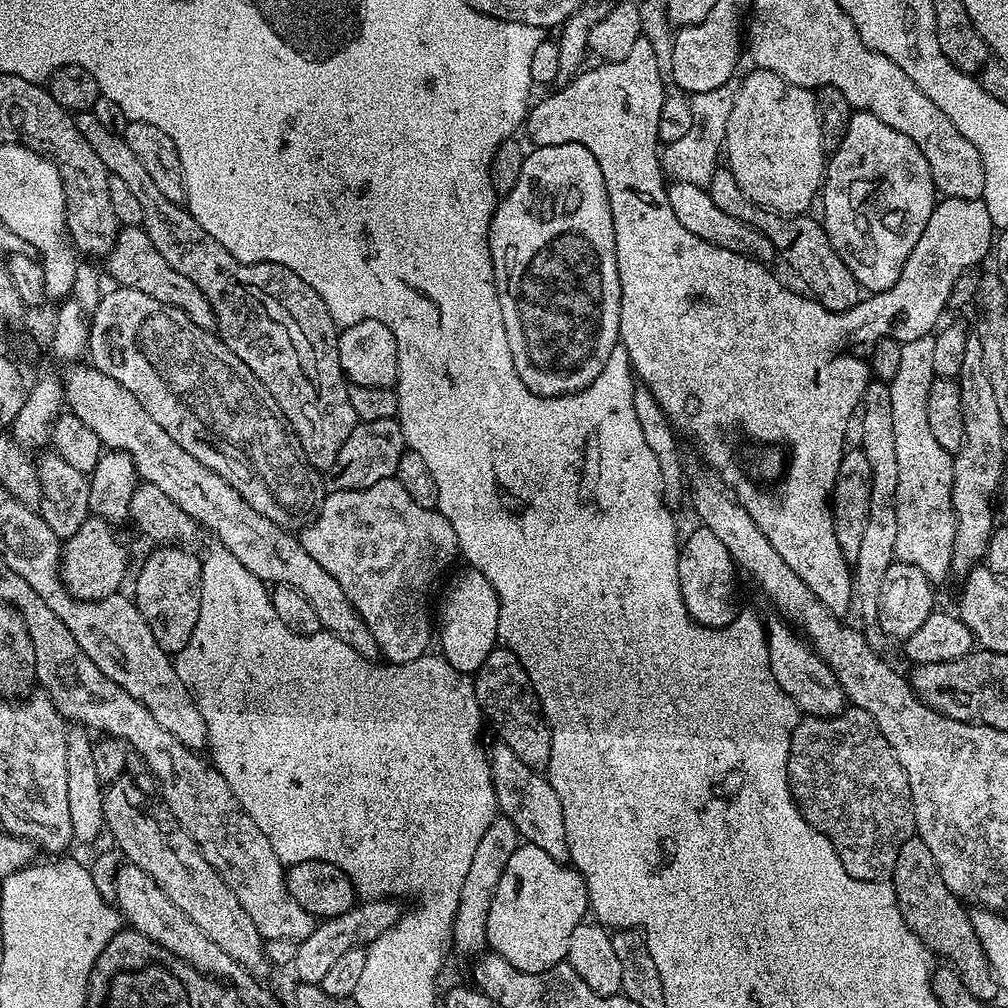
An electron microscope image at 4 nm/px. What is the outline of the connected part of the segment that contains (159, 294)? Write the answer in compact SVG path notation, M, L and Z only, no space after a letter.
M121 227L116 236L116 245L108 252L106 263L108 263L109 274L116 279L115 283L119 287L142 290L142 294L150 294L150 298L158 298L158 302L182 310L182 314L186 314L190 318L190 322L194 322L194 326L209 330L215 329L214 310L210 306L210 302L206 302L206 294L202 294L202 290L198 290L198 286L194 286L194 282L190 282L190 278L178 274L178 270L174 270L168 265L166 258L162 258L162 254L158 254L154 242L150 242L143 227Z

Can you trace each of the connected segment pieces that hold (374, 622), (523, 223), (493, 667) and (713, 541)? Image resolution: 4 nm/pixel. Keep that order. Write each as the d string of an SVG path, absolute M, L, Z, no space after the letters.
M393 478L383 480L382 482L374 482L374 486L364 488L362 491L328 492L324 497L324 501L320 503L320 509L316 517L309 524L299 529L298 535L302 546L306 550L306 554L310 554L310 558L314 558L314 562L318 562L318 566L322 566L322 570L327 570L338 581L338 586L342 586L342 591L346 594L346 598L350 598L354 610L358 610L358 614L364 619L366 626L370 628L370 634L374 634L374 638L380 647L380 656L389 665L409 664L429 651L428 639L431 636L433 639L434 624L433 621L432 624L428 621L428 595L431 594L432 587L436 584L436 579L455 560L458 560L460 550L458 546L458 534L454 534L454 526L450 526L450 522L446 522L446 518L441 512L436 511L435 508L418 506L418 502L414 502L414 498L410 498L410 494L406 494L406 490L402 490L400 483Z
M555 144L541 148L533 147L531 151L525 155L522 162L522 174L518 174L518 182L514 182L514 190L510 190L510 194L503 196L497 203L496 212L492 215L492 228L488 231L488 245L492 251L498 302L502 306L502 322L506 326L506 342L510 342L510 354L514 358L514 370L518 370L518 378L522 378L525 386L539 396L565 396L588 388L590 382L594 382L594 378L598 378L598 374L602 374L602 370L606 366L606 358L610 358L610 350L614 350L614 346L620 339L620 283L618 282L618 262L616 261L616 243L614 242L614 222L610 214L610 202L606 194L606 182L602 178L602 170L598 170L598 161L594 159L594 154L590 154L590 150L586 150L586 146L581 144Z
M503 646L492 648L490 654L486 654L486 662L482 662L475 672L472 685L483 719L492 723L493 730L500 735L497 736L499 743L510 746L510 750L514 750L526 766L543 773L550 762L552 732L544 720L544 709L540 706L534 686L516 655Z
M696 528L685 541L683 539L676 563L683 604L688 616L696 624L704 628L725 628L733 621L738 611L738 605L734 600L738 572L726 546L723 546L709 528Z

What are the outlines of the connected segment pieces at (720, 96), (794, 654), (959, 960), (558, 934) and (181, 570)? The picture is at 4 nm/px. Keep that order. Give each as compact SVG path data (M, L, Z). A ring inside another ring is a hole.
M730 79L718 86L718 90L691 93L690 114L693 121L690 131L678 138L678 142L667 145L662 152L662 167L673 181L681 180L699 188L708 187L710 178L716 173L722 160L726 122L730 118L730 110L734 110L734 98L739 89L739 83Z
M783 619L768 620L768 657L770 670L778 686L796 703L804 716L837 716L846 707L846 697L838 678L826 666L826 662L812 649L812 645L791 624Z
M913 834L906 842L902 842L902 850L898 850L898 862L894 862L890 883L896 891L898 910L902 910L906 926L910 926L912 933L928 947L929 952L939 959L941 956L944 959L941 961L955 968L962 982L966 982L966 990L970 990L974 998L988 1002L995 996L999 997L1000 983L996 981L996 975L986 958L986 950L982 950L982 942L978 942L978 934L974 934L969 909L965 901L955 896L946 882L942 882L934 854L930 854L926 842L922 842L920 836Z
M524 842L510 854L490 914L486 922L488 948L496 952L514 970L538 974L565 963L568 958L570 934L589 915L586 882L579 872L567 863L550 858L546 850ZM585 915L585 916L584 916Z
M156 546L151 550L136 576L134 603L142 618L146 618L146 626L150 626L150 634L154 634L158 646L175 654L190 642L190 634L194 634L198 622L198 610L202 606L201 557L184 546Z

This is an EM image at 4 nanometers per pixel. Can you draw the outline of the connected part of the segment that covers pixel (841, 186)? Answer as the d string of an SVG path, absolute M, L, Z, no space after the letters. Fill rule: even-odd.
M853 111L848 129L838 150L827 157L822 185L822 200L823 196L824 216L822 215L822 223L824 233L828 236L828 244L839 254L842 262L846 262L846 266L850 266L850 274L854 274L861 289L872 294L886 290L898 282L898 274L902 274L902 266L906 266L906 258L910 258L910 250L914 250L914 242L918 242L918 238L922 238L922 230L926 230L926 222L930 222L930 214L938 203L936 184L932 181L930 166L926 166L926 158L922 158L922 150L918 150L918 146L914 146L914 142L910 142L910 138L906 138L906 134L898 134L898 130L894 130L894 126L886 126L886 122L874 118L874 114L858 111Z

